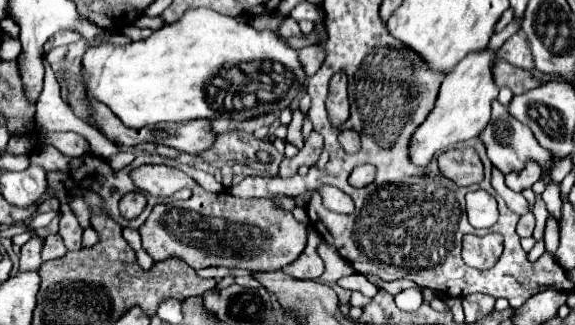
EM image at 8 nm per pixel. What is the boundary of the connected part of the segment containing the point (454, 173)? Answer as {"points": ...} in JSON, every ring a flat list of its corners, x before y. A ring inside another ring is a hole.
{"points":[[451,149,439,155,439,171,461,187,475,187,483,181,483,165,475,149]]}

